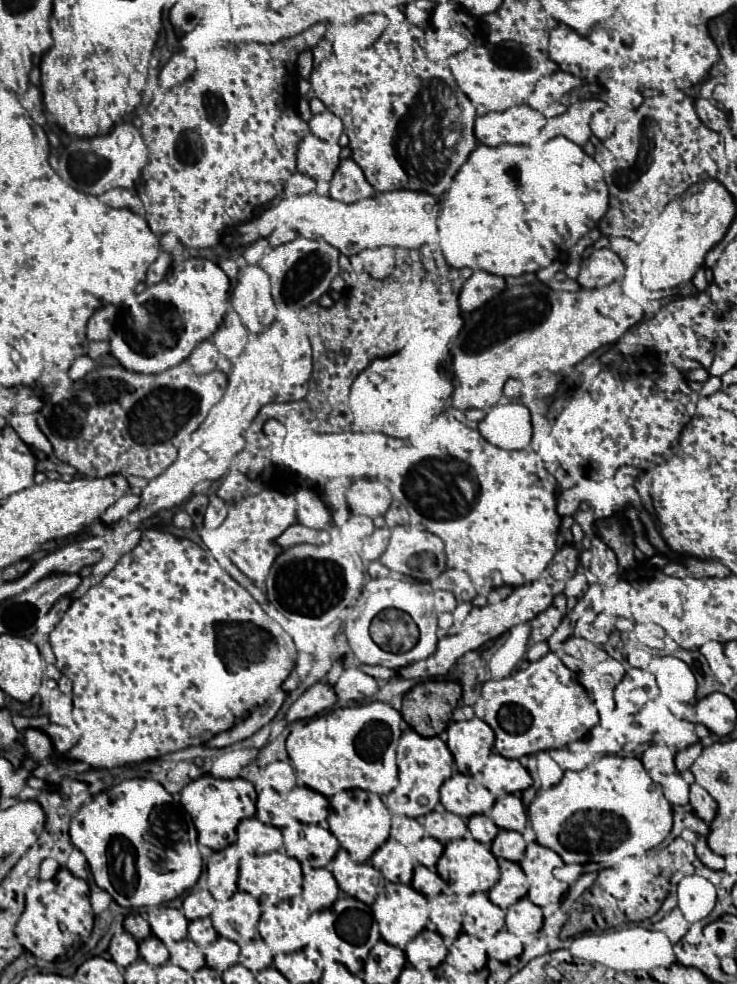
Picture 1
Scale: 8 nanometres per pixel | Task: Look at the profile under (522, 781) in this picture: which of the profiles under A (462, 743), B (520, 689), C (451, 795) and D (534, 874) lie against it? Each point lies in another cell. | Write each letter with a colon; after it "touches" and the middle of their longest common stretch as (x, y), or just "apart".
A: touches (484, 763)
B: touches (502, 755)
C: touches (486, 788)
D: apart

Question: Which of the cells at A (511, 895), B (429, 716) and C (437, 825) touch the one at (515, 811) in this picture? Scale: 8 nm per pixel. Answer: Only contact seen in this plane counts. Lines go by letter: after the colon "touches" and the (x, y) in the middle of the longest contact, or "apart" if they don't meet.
A: apart
B: apart
C: apart

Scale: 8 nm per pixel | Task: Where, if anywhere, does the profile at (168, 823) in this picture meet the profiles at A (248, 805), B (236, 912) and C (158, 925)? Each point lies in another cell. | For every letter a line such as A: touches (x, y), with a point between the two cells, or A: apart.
A: touches (191, 820)
B: apart
C: touches (154, 905)

